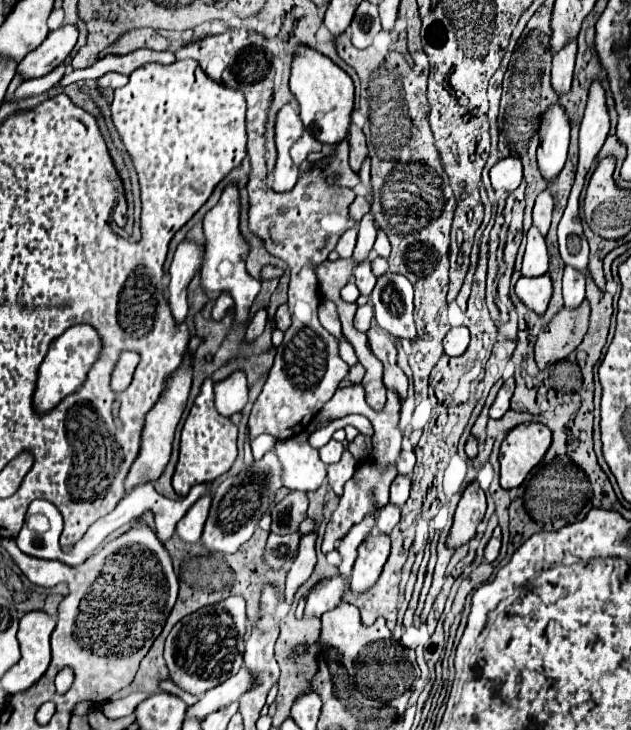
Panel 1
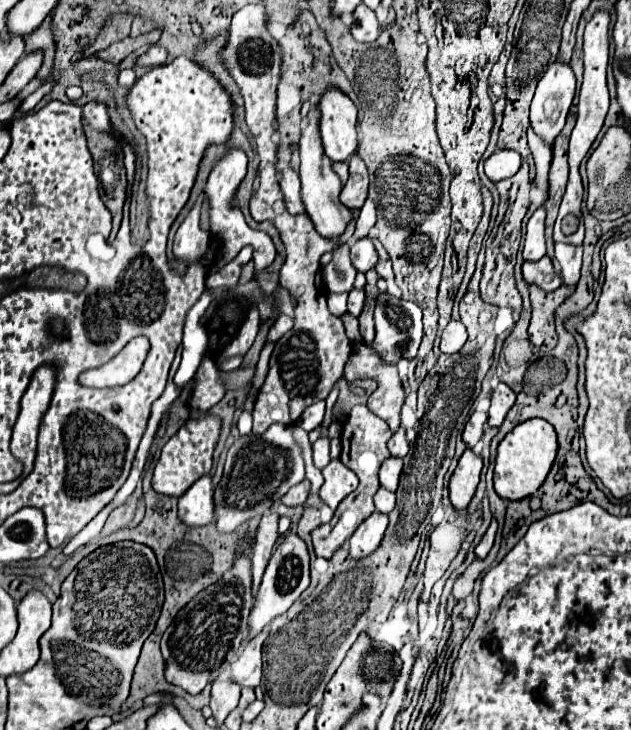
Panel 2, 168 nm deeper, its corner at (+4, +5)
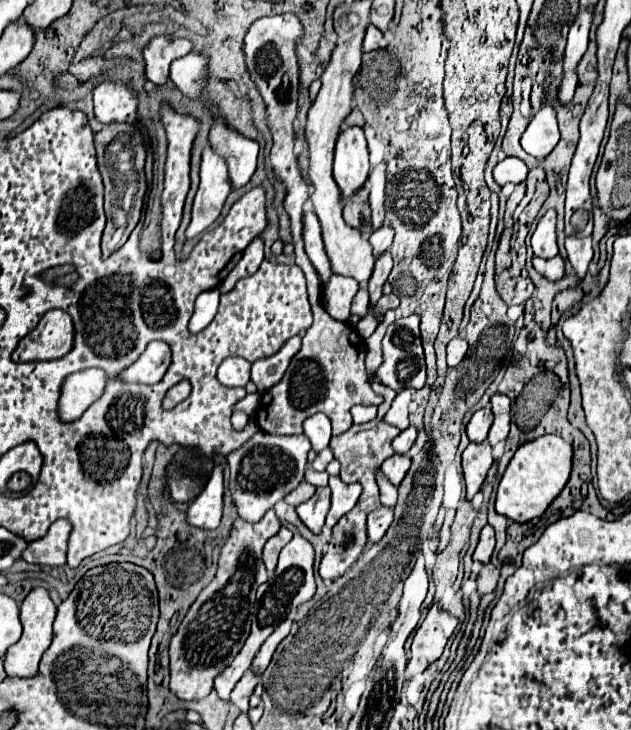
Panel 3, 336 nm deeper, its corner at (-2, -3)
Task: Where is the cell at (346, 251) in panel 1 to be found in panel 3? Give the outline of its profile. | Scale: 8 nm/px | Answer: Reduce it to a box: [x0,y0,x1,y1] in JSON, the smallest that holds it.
[325,274,359,322]

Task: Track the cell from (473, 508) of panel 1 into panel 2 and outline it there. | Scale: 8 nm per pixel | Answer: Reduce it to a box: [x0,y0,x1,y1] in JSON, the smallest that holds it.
[451,448,483,512]

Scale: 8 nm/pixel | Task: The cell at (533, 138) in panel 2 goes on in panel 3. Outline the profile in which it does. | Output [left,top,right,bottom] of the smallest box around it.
[521,104,559,158]

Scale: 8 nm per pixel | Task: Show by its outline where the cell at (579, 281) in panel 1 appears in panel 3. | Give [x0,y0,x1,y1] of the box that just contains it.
[565,236,593,278]

